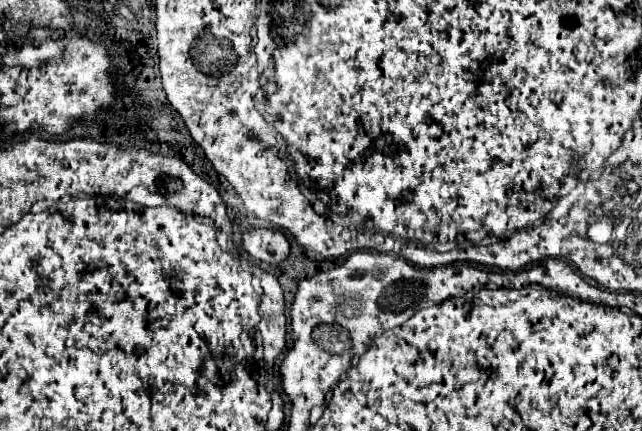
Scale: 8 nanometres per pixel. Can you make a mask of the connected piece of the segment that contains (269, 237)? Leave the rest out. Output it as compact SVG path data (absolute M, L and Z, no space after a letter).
M267 228L247 232L243 236L243 246L253 258L269 264L279 264L287 260L291 252L291 246L285 234L279 230L267 230Z

